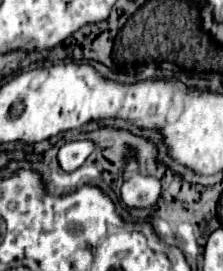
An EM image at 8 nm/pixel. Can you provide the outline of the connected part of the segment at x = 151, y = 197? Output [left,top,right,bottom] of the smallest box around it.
[122,157,162,209]

